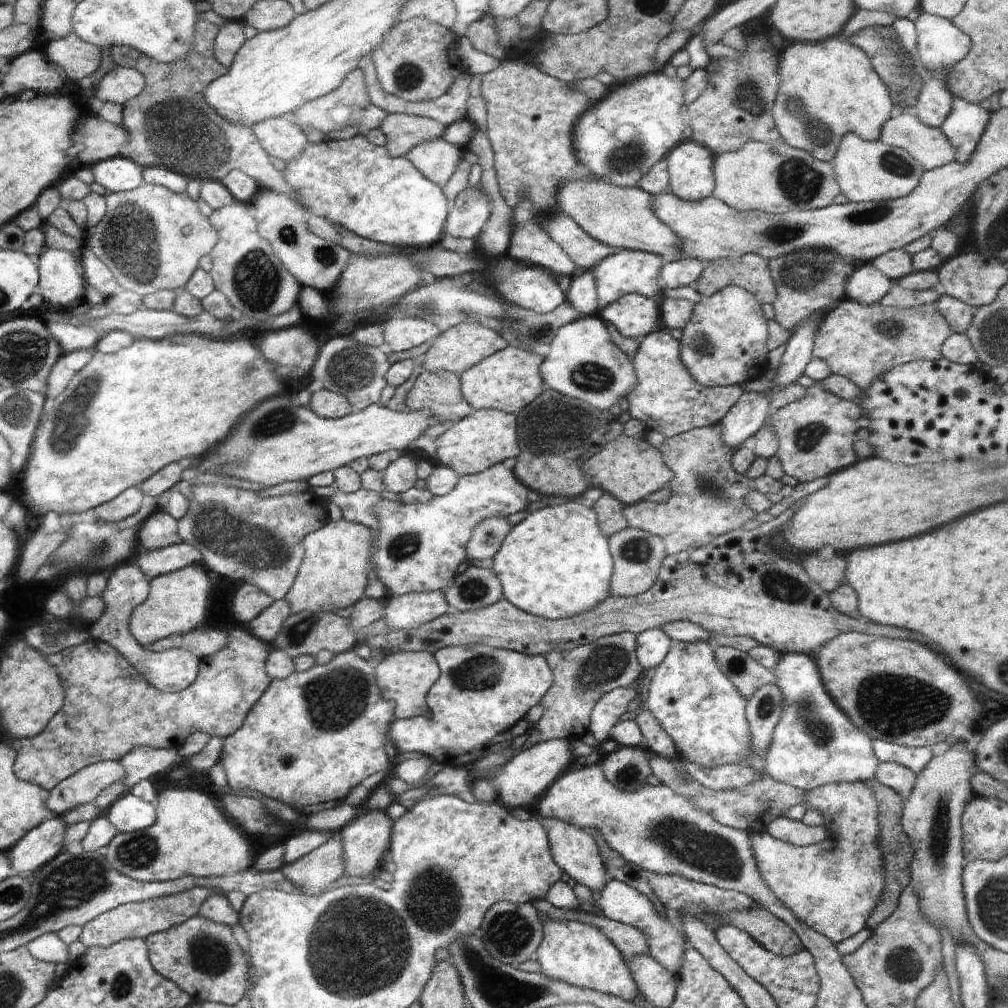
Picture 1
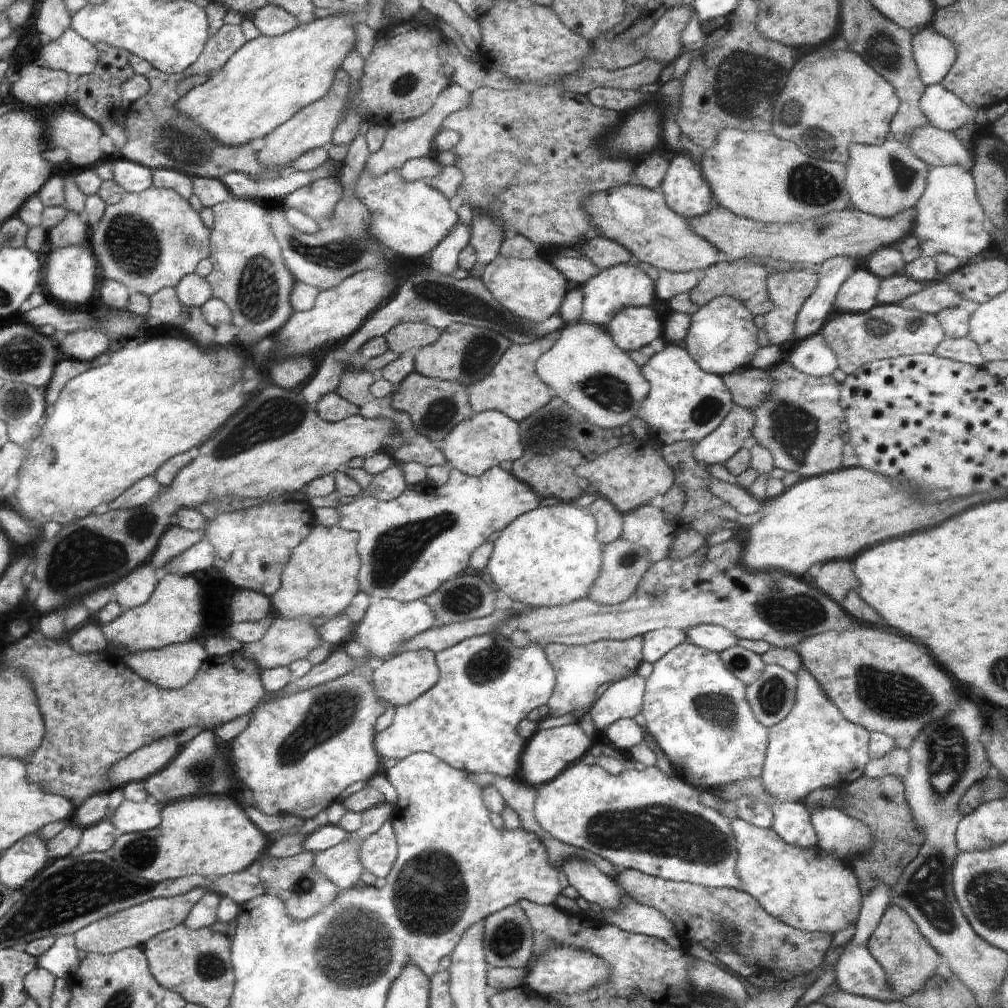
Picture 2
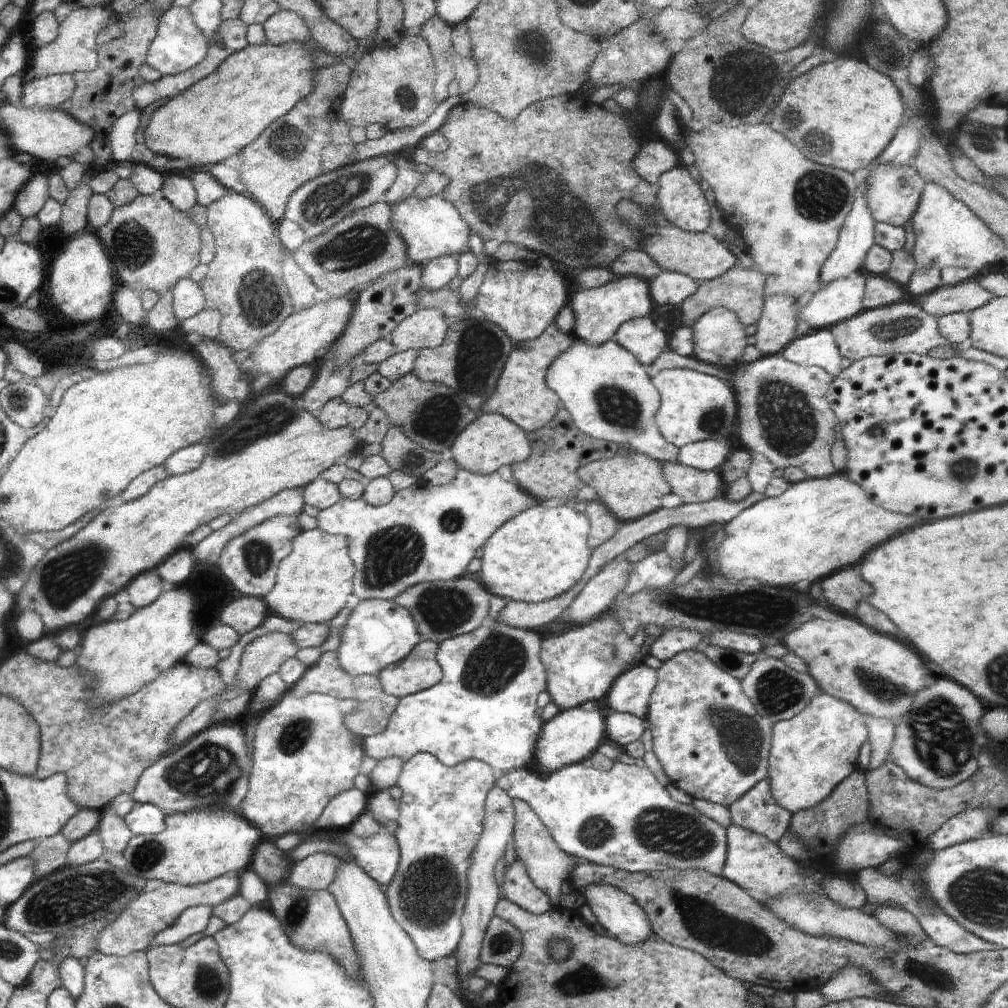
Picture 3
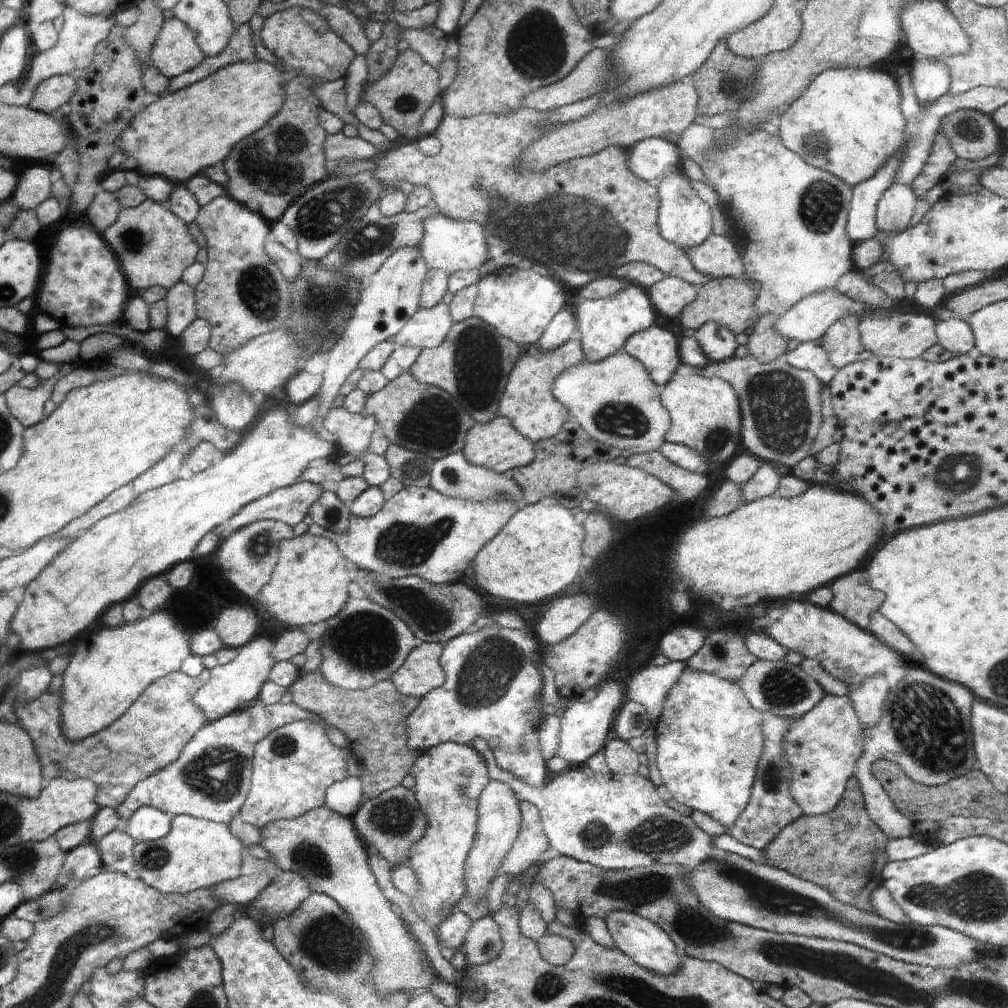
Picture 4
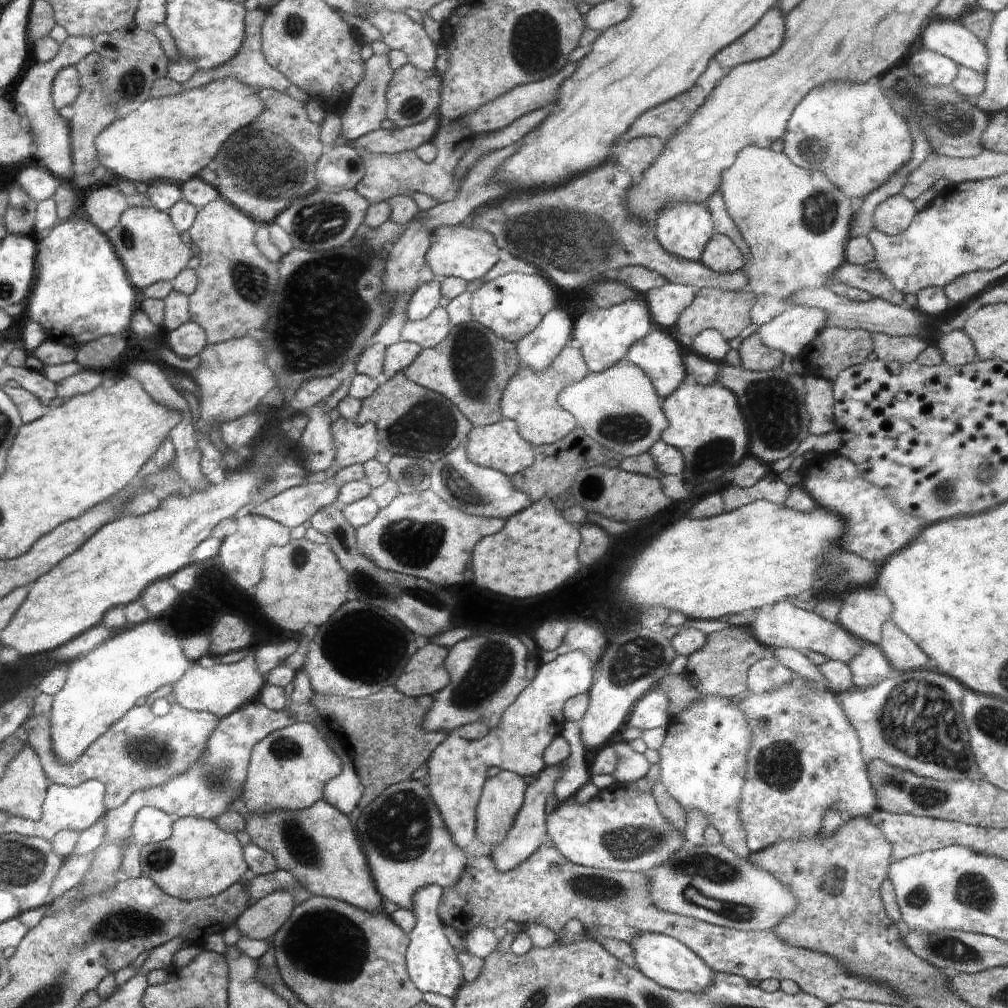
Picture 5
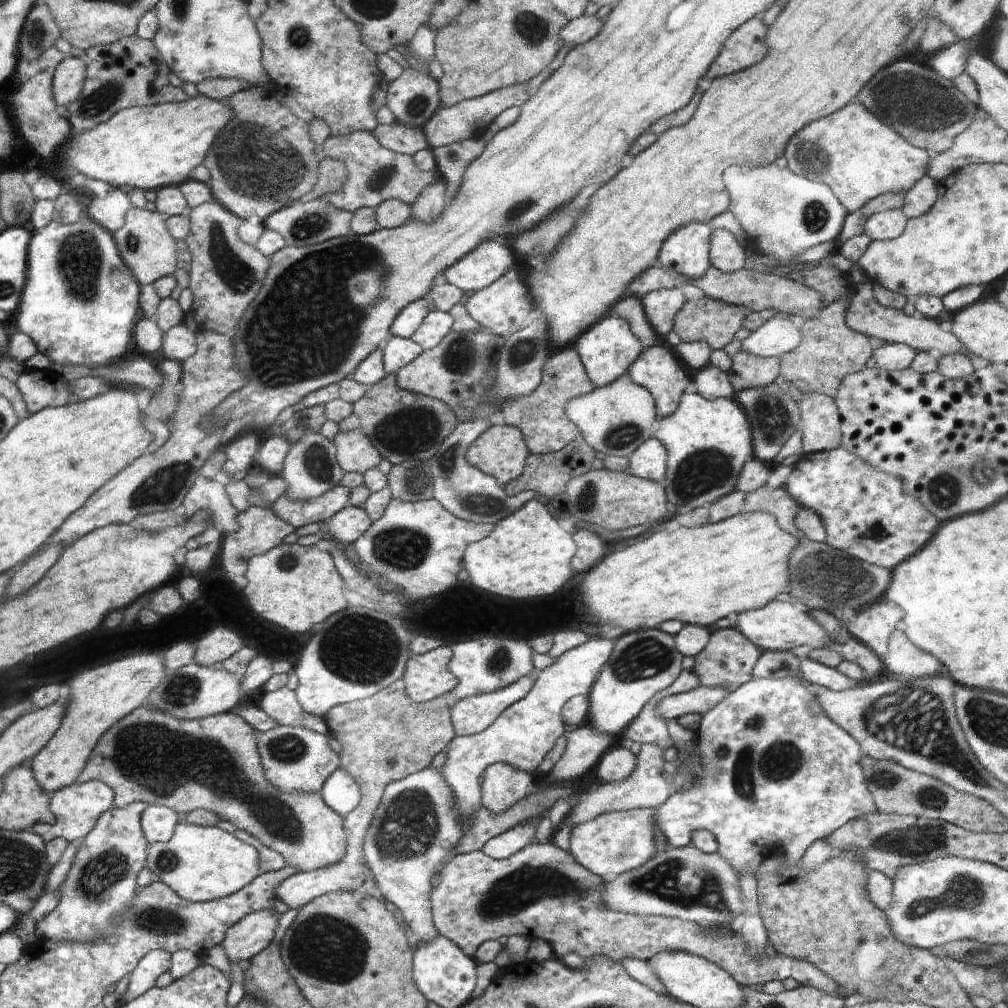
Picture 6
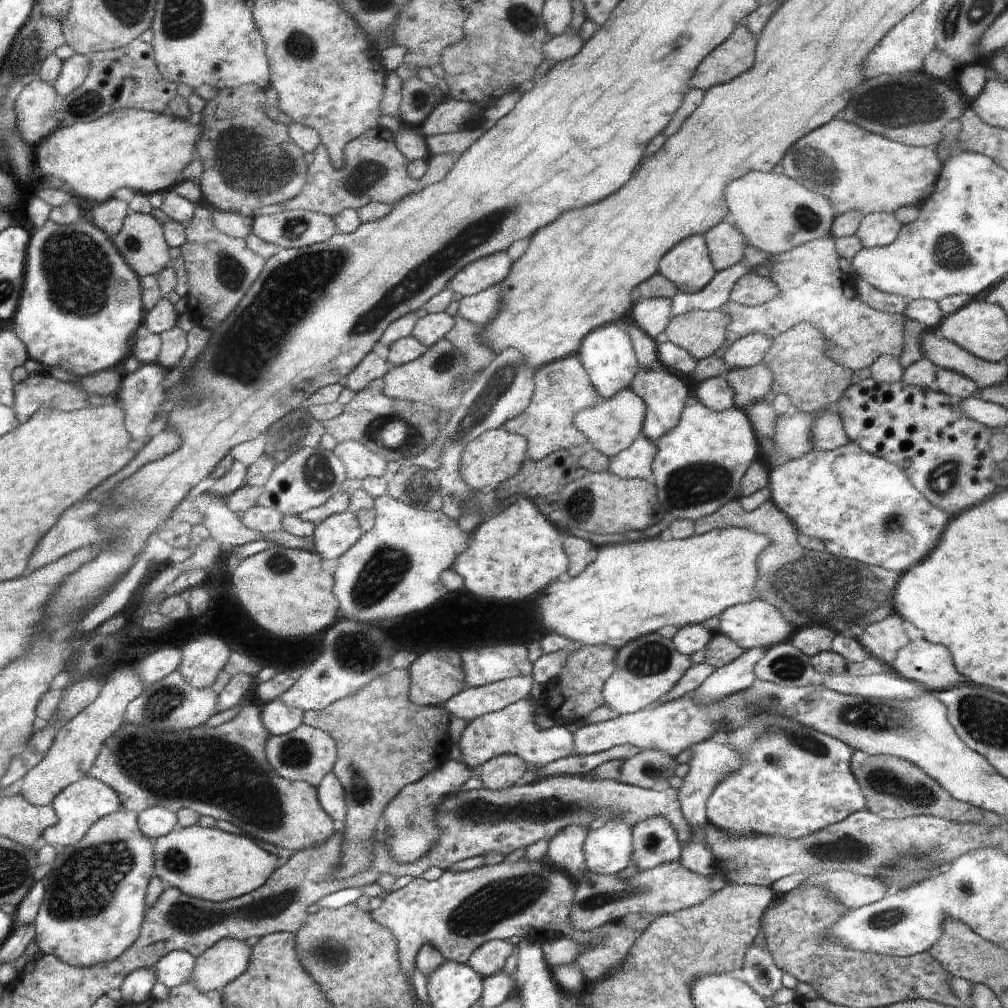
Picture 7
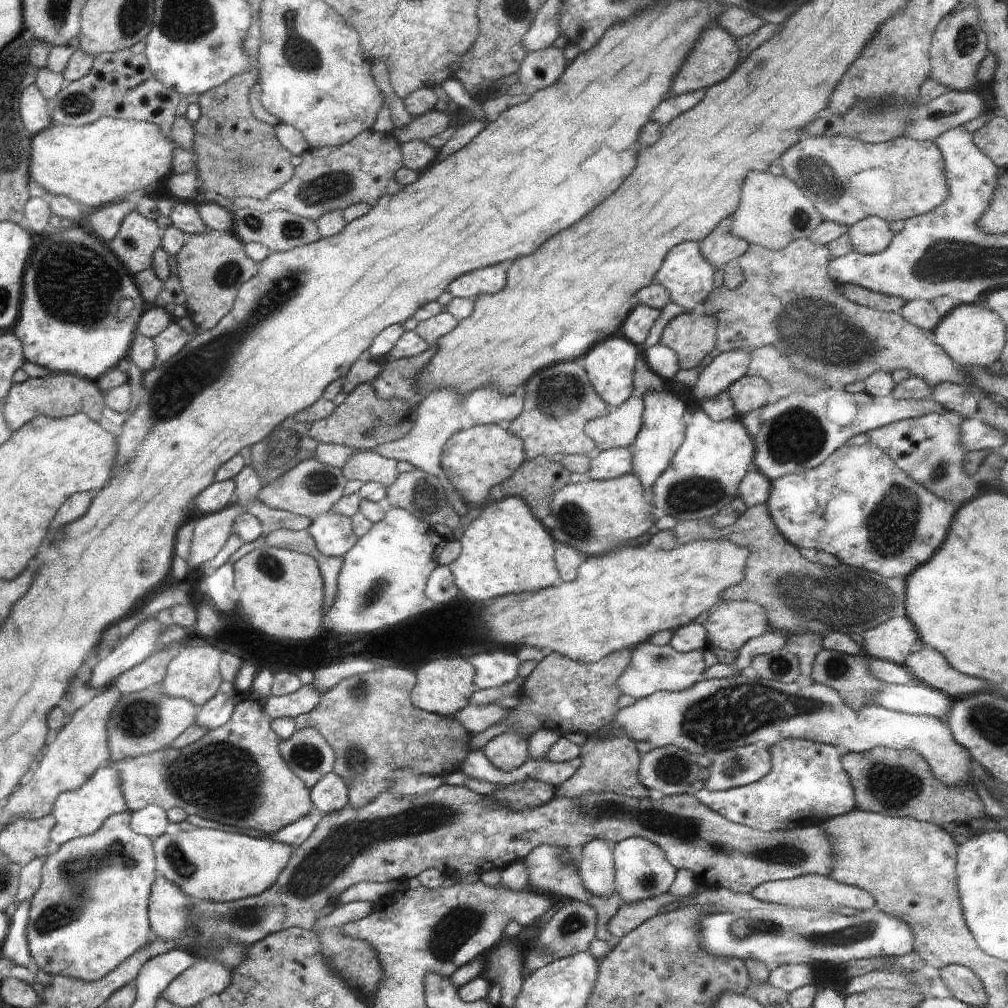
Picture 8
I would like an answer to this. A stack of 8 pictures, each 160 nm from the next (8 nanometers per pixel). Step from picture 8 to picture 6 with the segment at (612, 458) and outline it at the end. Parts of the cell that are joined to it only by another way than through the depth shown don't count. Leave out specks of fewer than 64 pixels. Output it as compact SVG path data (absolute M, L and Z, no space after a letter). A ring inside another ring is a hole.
M652 436L646 442L642 442L633 455L628 456L629 466L626 472L661 484L666 476L666 458L666 448Z

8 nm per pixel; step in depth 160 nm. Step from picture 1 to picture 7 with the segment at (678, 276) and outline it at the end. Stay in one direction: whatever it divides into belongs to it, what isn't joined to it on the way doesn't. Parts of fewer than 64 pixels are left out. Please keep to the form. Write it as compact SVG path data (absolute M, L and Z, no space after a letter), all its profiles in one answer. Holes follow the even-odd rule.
M636 298L636 306L632 306L634 324L652 339L665 332L671 320L672 302L670 298Z

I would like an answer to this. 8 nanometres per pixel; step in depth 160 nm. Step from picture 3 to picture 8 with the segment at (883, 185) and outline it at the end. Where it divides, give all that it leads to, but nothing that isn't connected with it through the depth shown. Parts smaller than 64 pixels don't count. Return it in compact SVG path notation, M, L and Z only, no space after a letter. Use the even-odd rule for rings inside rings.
M875 215L850 226L848 234L853 251L868 255L886 250L894 236L889 224Z

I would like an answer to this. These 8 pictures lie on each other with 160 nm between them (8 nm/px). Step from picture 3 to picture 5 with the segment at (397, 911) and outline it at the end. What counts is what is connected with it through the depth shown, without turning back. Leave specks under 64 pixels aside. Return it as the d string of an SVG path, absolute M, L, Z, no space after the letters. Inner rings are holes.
M580 650L559 655L548 663L540 663L529 687L506 708L500 728L490 729L486 736L478 740L468 740L452 732L430 756L424 782L446 824L446 830L452 836L452 842L464 853L469 853L477 840L477 806L487 770L498 767L522 777L536 776L543 771L542 752L562 730L564 702L574 694L588 692L593 687L594 667L593 658Z

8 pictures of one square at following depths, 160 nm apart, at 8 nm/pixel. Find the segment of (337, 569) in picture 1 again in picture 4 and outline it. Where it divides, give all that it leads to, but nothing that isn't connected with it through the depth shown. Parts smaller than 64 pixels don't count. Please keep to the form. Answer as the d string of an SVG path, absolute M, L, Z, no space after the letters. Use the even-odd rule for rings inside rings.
M309 532L282 542L280 560L269 584L260 594L260 604L265 606L270 616L287 624L289 628L332 619L346 607L346 600L350 596L346 560L340 551L332 540Z

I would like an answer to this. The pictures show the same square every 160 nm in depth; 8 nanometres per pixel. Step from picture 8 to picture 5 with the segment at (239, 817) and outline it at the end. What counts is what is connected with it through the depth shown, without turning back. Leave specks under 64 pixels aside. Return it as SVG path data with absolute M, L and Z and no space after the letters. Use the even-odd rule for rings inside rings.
M171 685L159 688L160 692L154 692L154 696L150 696L150 700L146 700L142 706L134 708L134 712L130 712L130 716L124 716L122 720L118 720L118 724L114 724L114 728L110 728L110 732L106 732L106 736L102 736L102 740L98 740L98 744L96 742L90 744L90 747L86 748L85 754L76 762L62 762L60 758L54 756L50 732L50 712L29 713L24 724L20 726L20 734L36 750L50 782L54 780L58 784L76 786L76 784L83 784L91 779L102 780L102 784L106 784L106 788L110 788L110 796L105 796L106 808L108 810L121 808L134 792L162 788L170 780L184 776L186 772L192 770L196 760L200 760L206 750L209 751L209 740L220 727L219 718L212 713L189 711L176 704L175 698L170 695L170 688ZM158 698L166 698L171 705L170 710L164 716L154 716L154 712L152 712L152 704ZM126 728L156 728L158 732L154 736L140 736L136 732L126 734ZM242 790L231 804L238 806L236 812L244 818L244 830L252 843L270 852L279 870L297 877L307 894L336 898L370 914L385 911L384 898L378 892L354 824L324 798L303 810L267 808L264 812L250 812Z

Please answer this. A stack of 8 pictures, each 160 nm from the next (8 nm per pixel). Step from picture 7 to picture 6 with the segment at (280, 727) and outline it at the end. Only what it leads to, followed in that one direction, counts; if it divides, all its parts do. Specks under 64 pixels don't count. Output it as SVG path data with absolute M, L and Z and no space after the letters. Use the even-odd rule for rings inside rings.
M287 687L265 693L260 709L280 726L302 726L318 733L329 734L323 718L302 710L296 700L296 694Z

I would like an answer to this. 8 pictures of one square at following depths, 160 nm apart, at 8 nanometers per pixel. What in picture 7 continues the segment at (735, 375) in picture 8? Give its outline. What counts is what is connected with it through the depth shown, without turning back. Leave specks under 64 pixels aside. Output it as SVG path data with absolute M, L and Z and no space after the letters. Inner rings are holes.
M750 334L736 340L728 347L722 361L726 372L734 368L750 368L762 363L764 354L770 350L772 339L762 334Z

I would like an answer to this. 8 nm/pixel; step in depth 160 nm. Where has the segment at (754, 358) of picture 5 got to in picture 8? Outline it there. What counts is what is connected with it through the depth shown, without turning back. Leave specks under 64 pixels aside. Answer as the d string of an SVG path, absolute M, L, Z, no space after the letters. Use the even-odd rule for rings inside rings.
M745 375L736 380L727 392L734 404L736 416L742 419L752 410L766 406L771 386L764 378Z

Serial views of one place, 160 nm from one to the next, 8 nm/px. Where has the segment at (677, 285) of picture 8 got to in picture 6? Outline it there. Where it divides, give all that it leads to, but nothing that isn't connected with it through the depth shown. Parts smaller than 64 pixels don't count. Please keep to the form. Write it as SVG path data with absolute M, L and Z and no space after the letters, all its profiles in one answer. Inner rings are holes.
M702 222L676 228L662 244L656 263L688 281L702 278L712 267L709 254L712 232L712 226Z

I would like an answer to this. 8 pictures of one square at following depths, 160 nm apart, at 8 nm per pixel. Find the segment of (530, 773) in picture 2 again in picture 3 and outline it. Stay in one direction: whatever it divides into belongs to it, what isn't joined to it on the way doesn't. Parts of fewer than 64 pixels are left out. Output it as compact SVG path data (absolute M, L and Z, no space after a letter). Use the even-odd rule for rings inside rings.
M571 708L568 711L560 711L554 718L545 722L537 740L537 771L542 774L558 772L562 767L584 761L584 758L588 758L600 746L602 736L604 716L598 710Z

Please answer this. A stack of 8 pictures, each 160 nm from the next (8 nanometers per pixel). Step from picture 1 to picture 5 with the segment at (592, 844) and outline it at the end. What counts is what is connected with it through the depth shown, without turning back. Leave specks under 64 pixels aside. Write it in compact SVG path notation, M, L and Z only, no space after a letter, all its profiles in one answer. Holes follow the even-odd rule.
M640 934L634 938L631 944L634 952L637 969L645 974L650 980L676 992L704 992L714 982L714 970L704 964L704 960L694 954L685 944L678 942L671 936L663 934Z

